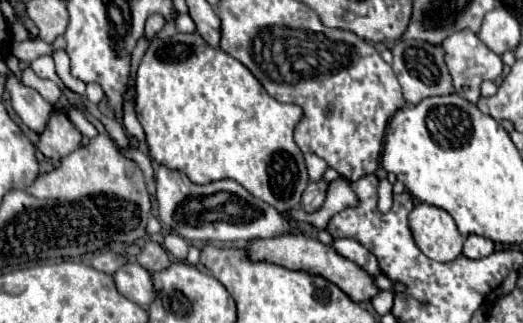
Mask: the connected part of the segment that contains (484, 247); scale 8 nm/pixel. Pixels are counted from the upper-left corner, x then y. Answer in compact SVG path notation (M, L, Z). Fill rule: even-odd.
M467 236L465 244L469 244L469 242L479 242L479 246L477 246L475 252L473 252L473 250L467 250L467 246L465 246L465 248L463 248L463 254L465 254L467 258L477 260L477 258L485 258L485 256L493 254L493 240L483 238L483 236Z

